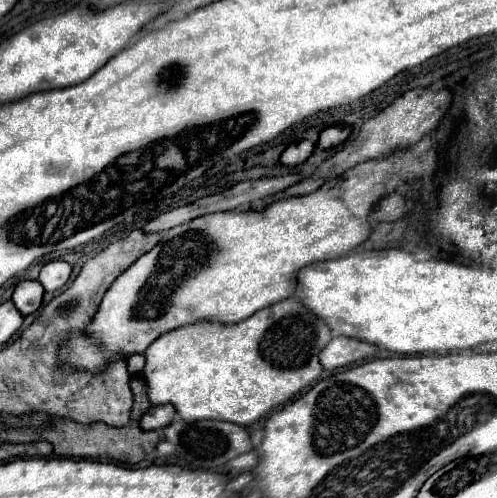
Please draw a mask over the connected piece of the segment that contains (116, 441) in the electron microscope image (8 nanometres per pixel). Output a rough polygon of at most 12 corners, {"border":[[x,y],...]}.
{"border":[[134,375],[134,421],[126,427],[80,425],[48,413],[40,439],[64,457],[138,463],[154,451],[158,431],[144,431],[146,381]]}

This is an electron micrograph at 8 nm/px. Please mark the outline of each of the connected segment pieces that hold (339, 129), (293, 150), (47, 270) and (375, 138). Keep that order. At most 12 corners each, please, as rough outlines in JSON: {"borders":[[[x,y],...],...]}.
{"borders":[[[334,125],[320,133],[322,149],[336,147],[348,139],[346,125]],[[310,139],[290,145],[280,161],[288,167],[304,163],[314,151]],[[52,261],[40,269],[38,281],[46,291],[66,285],[72,265]],[[412,89],[360,135],[276,199],[330,177],[396,147],[420,143],[452,103],[448,89]]]}

